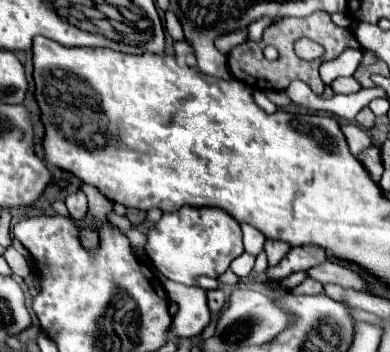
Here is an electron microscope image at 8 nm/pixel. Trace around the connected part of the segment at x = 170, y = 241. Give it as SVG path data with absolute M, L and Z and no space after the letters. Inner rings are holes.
M183 206L171 214L163 214L161 220L147 232L145 250L161 274L173 282L193 286L197 276L217 278L229 268L233 258L243 254L241 228L239 222L221 208Z

